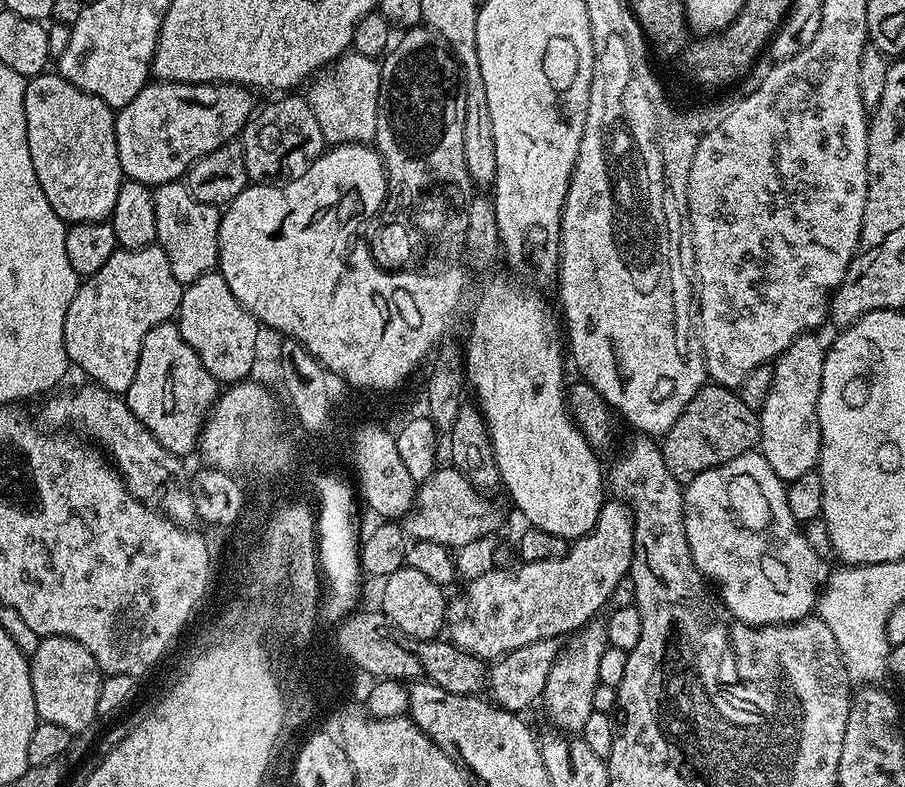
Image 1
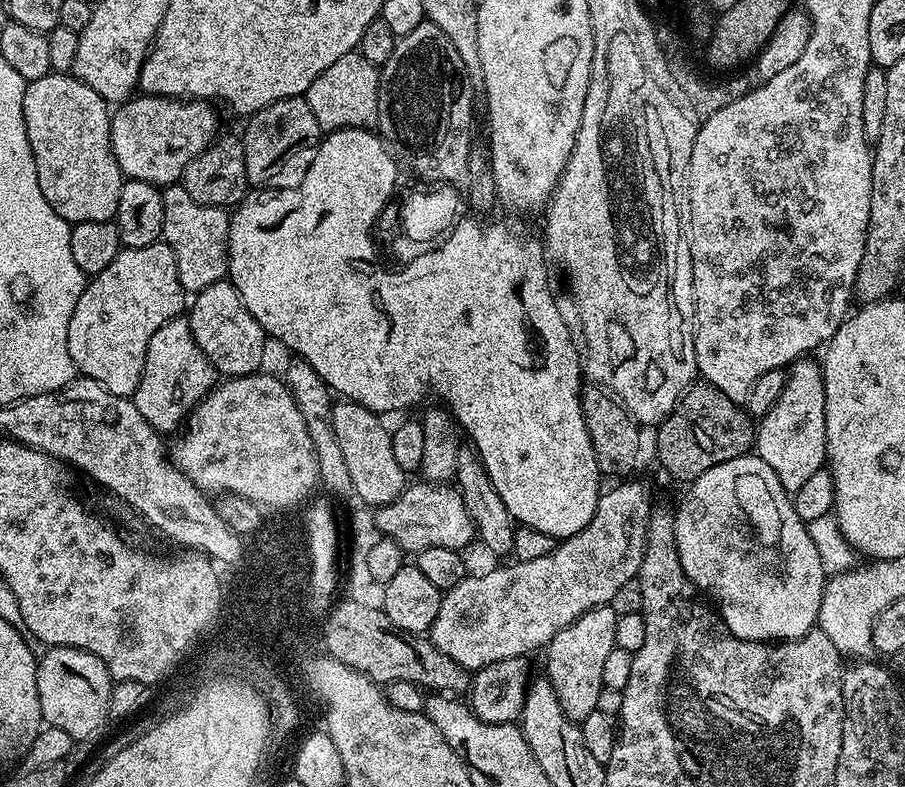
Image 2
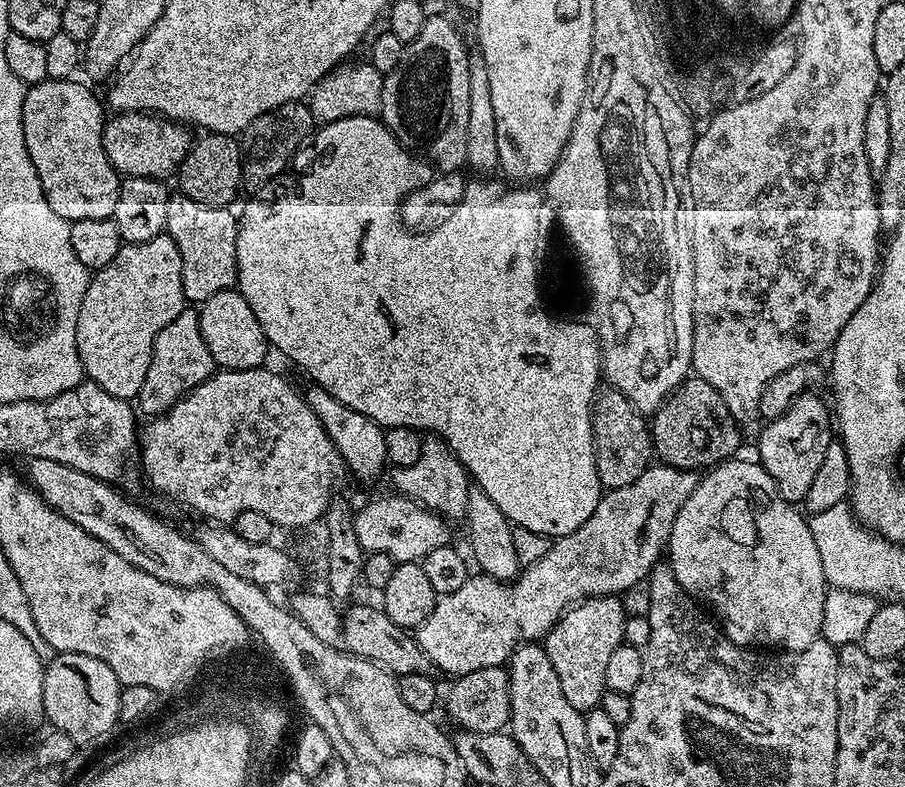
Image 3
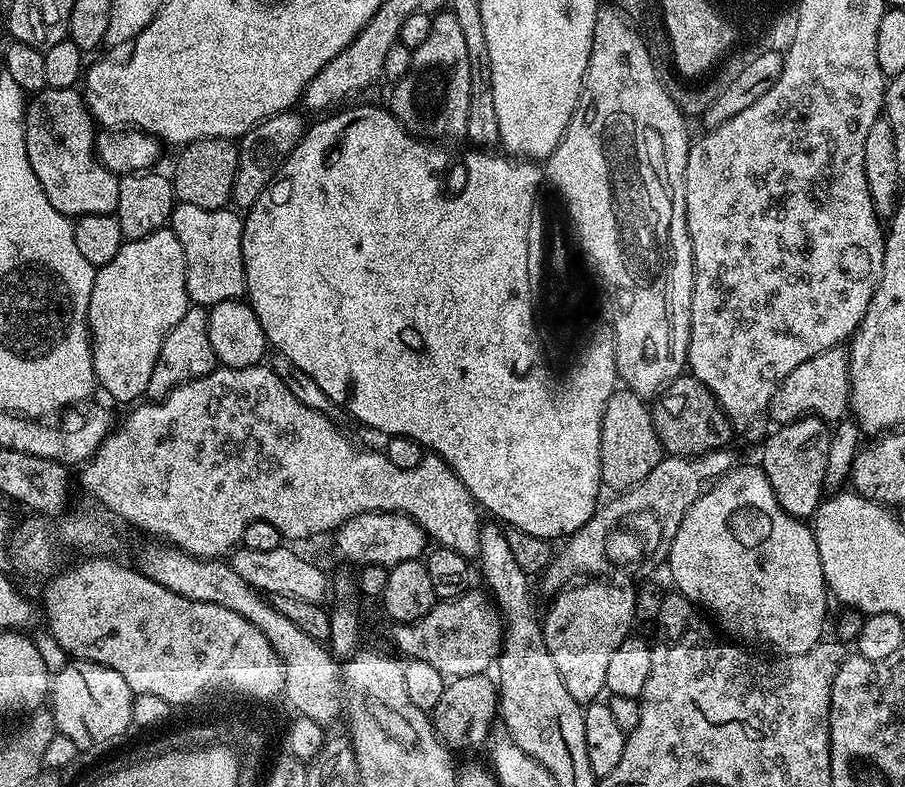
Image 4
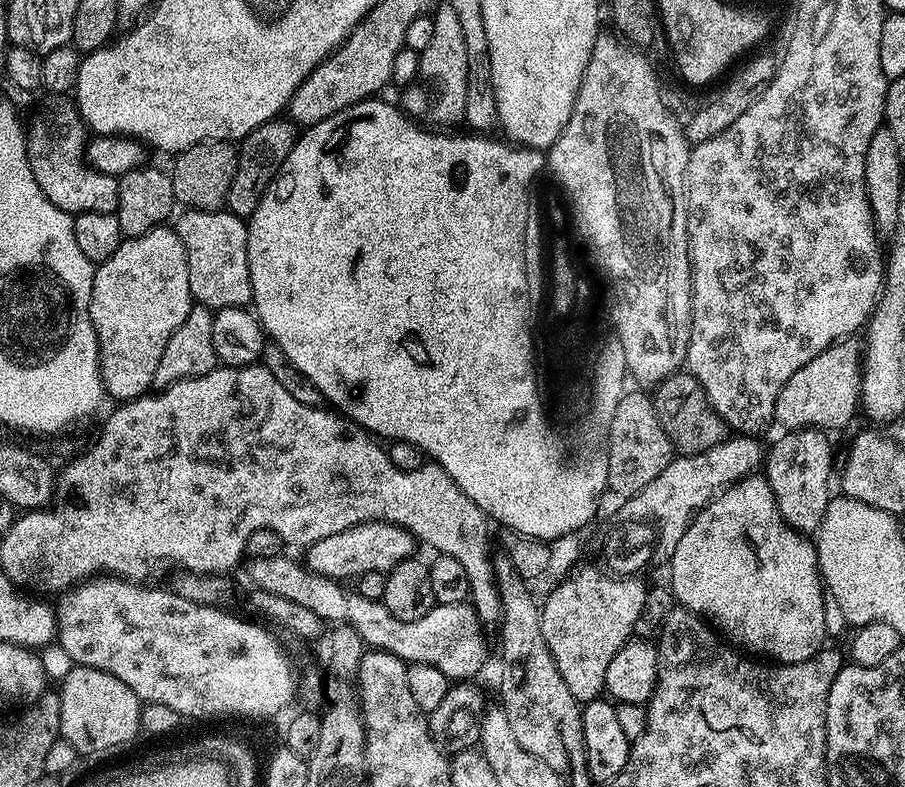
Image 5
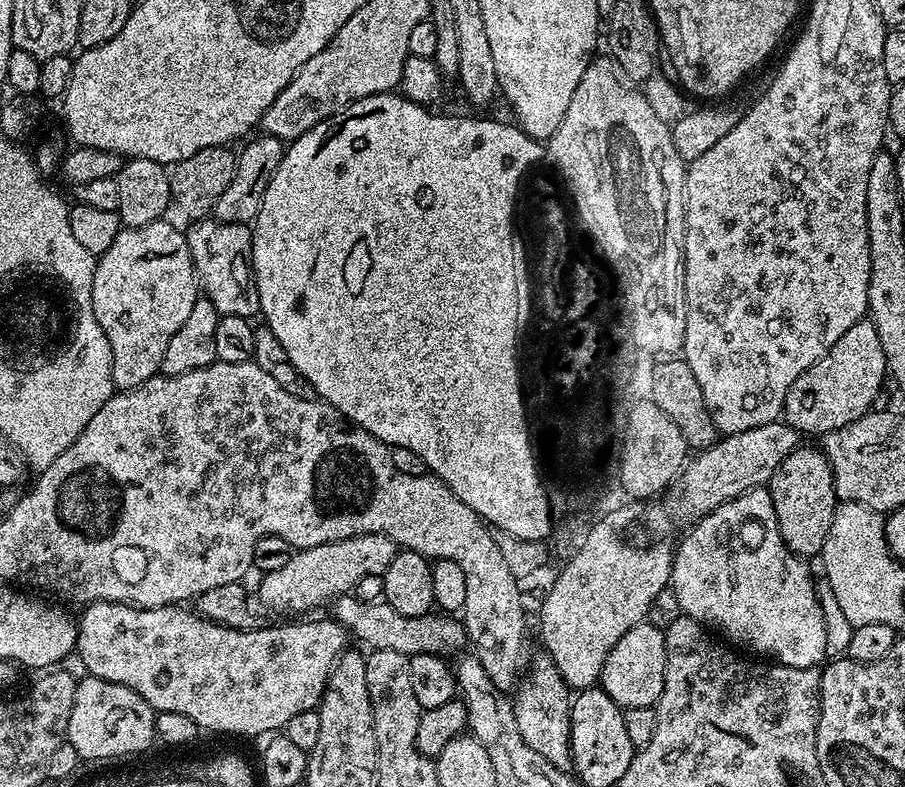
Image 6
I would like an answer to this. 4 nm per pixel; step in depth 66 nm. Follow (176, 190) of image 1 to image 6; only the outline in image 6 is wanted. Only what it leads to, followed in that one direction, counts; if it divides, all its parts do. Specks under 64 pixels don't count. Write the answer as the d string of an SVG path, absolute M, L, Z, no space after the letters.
M200 218L186 228L190 258L203 299L214 302L221 316L255 317L260 299L252 274L252 230L246 224L231 224L215 218Z

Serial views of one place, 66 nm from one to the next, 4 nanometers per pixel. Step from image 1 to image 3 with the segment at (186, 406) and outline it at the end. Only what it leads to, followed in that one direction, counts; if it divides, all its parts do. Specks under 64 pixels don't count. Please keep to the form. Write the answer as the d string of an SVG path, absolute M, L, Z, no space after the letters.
M185 306L178 318L174 318L170 326L162 326L162 330L158 330L158 338L154 338L150 367L146 369L146 378L138 397L139 411L144 411L148 418L169 412L190 390L198 387L203 380L209 380L217 368L206 347L206 338L202 338L199 311L195 307Z

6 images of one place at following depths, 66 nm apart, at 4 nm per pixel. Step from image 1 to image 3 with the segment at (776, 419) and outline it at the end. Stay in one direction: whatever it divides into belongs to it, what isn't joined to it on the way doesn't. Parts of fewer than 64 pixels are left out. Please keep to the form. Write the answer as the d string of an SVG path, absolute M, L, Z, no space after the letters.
M815 391L803 392L777 420L769 420L758 433L760 440L760 456L758 463L774 478L778 486L778 494L790 503L799 505L806 498L818 469L822 467L822 458L826 458L826 450L834 442L834 420L830 408L824 405Z

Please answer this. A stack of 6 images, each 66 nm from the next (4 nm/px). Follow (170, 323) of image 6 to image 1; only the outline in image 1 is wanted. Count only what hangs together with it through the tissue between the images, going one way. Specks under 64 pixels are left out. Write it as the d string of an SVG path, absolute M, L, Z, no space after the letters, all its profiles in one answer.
M158 246L150 248L120 248L92 276L81 283L74 294L74 302L66 310L64 341L66 354L73 365L85 372L91 383L99 384L107 392L126 394L134 373L138 371L138 354L142 354L142 341L154 326L169 323L180 311L184 288L170 270L170 258Z

